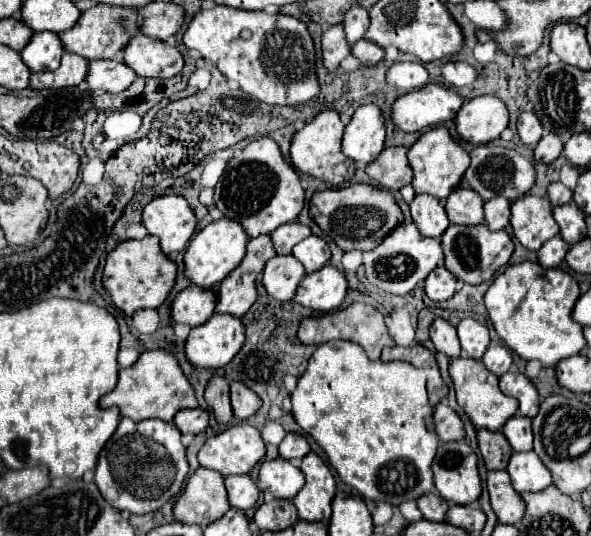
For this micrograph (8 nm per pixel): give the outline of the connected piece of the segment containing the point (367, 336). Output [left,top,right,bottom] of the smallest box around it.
[298,302,394,360]

